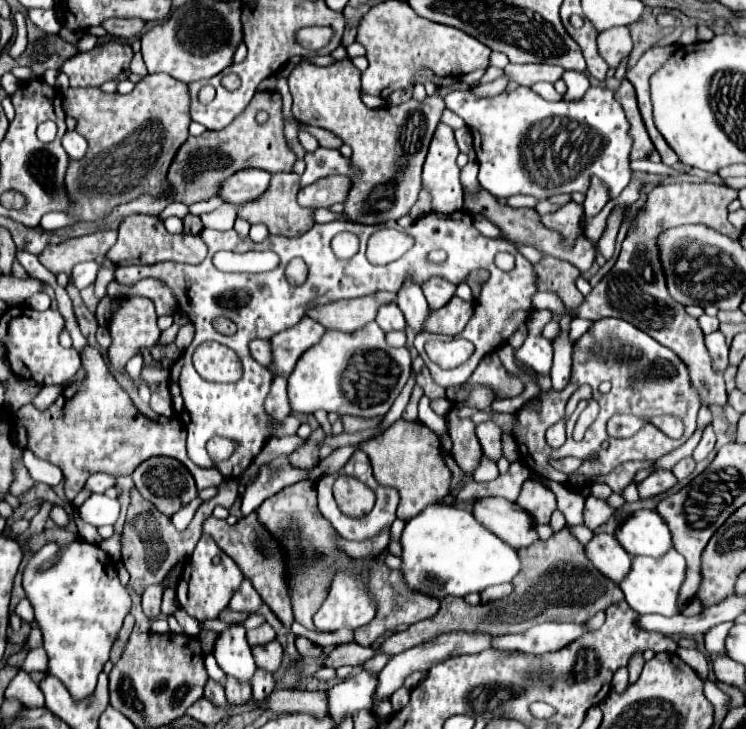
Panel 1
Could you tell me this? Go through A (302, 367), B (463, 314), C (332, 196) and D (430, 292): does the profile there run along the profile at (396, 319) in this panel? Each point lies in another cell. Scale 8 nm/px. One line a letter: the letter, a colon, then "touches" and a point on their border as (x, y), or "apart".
A: touches (380, 326)
B: apart
C: apart
D: apart

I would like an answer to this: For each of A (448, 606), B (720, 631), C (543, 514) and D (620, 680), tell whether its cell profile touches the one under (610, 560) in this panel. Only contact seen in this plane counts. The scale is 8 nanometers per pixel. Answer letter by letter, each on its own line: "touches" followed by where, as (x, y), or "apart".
A: touches (596, 568)
B: apart
C: apart
D: apart

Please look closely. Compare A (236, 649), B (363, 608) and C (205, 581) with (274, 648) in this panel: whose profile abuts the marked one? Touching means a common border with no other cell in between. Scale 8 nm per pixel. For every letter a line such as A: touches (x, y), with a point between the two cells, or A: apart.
A: touches (253, 657)
B: apart
C: apart

